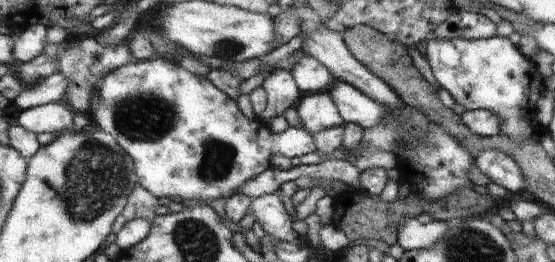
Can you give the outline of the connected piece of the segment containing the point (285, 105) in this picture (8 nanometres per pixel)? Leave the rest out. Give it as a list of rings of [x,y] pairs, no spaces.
[[[271,71],[262,86],[267,92],[267,110],[262,111],[262,115],[257,117],[264,119],[265,122],[270,118],[284,115],[286,109],[297,106],[302,98],[291,71]]]

